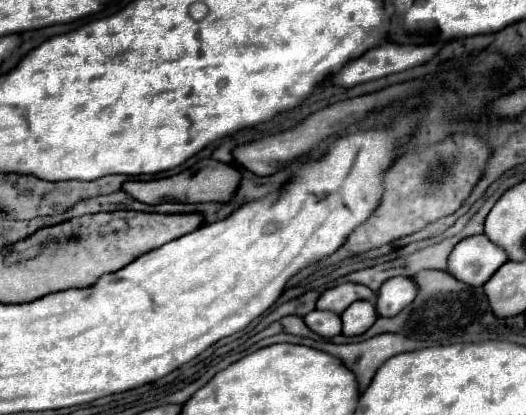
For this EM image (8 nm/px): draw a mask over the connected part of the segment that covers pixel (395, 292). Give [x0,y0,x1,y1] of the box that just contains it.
[377,276,417,316]

